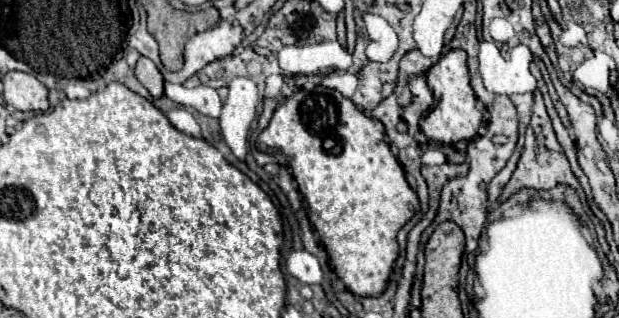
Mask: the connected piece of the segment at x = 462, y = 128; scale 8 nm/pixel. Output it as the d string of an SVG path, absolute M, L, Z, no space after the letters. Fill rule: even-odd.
M449 50L445 56L441 56L441 60L435 66L429 68L427 84L433 92L435 102L419 122L423 134L429 140L445 146L457 144L459 140L473 140L483 122L483 114L477 110L477 98L473 94L473 88L469 86L467 54L463 50Z

